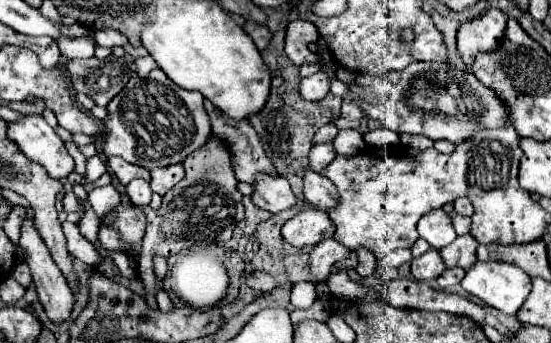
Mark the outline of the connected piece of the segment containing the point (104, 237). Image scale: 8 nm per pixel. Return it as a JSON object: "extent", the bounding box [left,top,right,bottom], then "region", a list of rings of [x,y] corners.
{"extent":[99,227,125,251],"region":[[[101,227],[99,229],[99,243],[109,249],[109,251],[123,251],[125,245],[119,241],[119,235],[115,229],[109,229],[109,227]]]}

